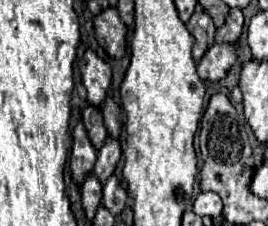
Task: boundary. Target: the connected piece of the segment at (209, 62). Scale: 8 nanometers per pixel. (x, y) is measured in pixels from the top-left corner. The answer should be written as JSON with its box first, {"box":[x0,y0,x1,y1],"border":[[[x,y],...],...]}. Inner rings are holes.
{"box":[197,43,237,81],"border":[[[215,43],[197,63],[197,73],[203,81],[219,81],[229,73],[235,61],[237,61],[235,43]]]}

